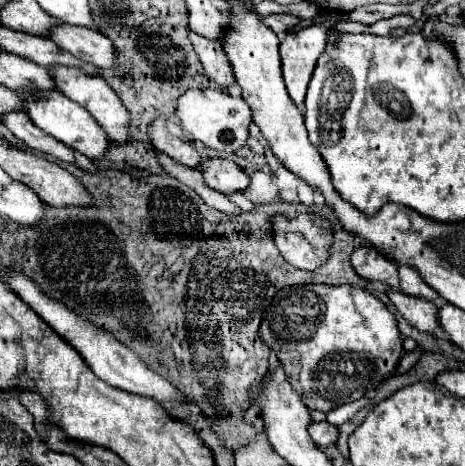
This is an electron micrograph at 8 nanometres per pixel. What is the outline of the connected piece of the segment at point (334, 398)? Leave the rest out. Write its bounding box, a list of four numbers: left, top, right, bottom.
[260,284,404,412]

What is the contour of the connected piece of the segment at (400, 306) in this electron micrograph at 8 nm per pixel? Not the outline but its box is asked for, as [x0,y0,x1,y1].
[388,290,438,332]

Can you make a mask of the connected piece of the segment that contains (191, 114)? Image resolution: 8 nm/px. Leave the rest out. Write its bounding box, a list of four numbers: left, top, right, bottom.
[176,88,252,154]

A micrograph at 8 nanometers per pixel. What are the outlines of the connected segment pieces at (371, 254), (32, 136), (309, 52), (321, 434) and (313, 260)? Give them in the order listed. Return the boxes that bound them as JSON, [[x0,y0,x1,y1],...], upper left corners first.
[[350,244,400,288],[2,112,94,172],[280,26,326,112],[308,422,338,448],[272,212,334,270]]

